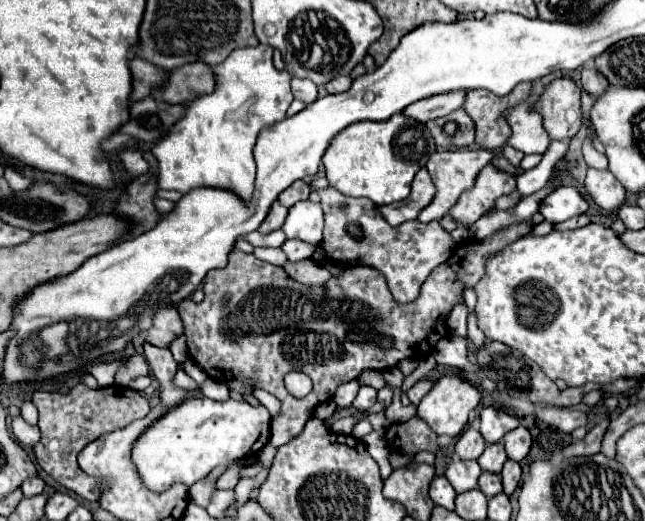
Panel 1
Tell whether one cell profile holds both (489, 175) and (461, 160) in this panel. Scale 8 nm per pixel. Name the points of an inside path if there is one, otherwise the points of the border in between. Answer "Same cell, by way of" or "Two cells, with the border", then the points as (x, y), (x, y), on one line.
Two cells, with the border (448, 214), (460, 199), (460, 196), (473, 187), (474, 180), (477, 178), (479, 171), (487, 163), (490, 163)

